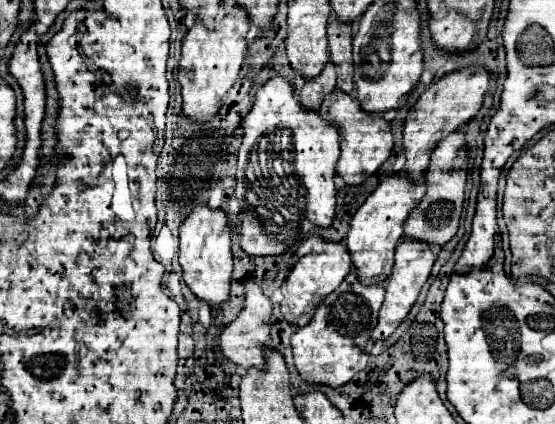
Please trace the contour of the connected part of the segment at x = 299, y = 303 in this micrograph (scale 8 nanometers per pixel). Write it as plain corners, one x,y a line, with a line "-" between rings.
310,235
300,243
298,251
294,253
294,259
296,263
282,283
282,293
284,293
282,315
288,323
302,327
314,315
318,303
328,293
332,293
344,281
344,277
352,271
352,257
346,251
342,241
326,241
318,235

